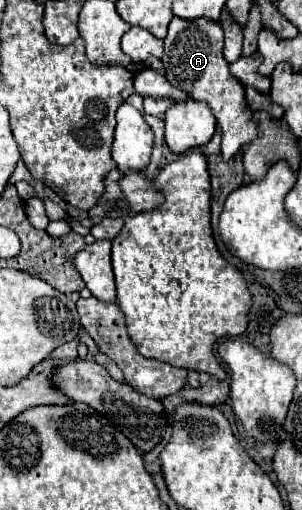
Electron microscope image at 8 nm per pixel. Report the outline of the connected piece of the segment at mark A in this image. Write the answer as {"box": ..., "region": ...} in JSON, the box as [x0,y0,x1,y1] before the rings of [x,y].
{"box":[161,17,257,161],"region":[[[173,17],[165,37],[165,53],[161,61],[165,77],[173,87],[183,89],[189,99],[207,103],[213,109],[213,117],[221,127],[221,157],[225,161],[257,139],[257,127],[251,121],[253,113],[249,113],[249,107],[245,105],[245,87],[239,81],[233,81],[229,63],[223,61],[223,31],[219,23],[209,19],[181,21],[179,17]]]}

